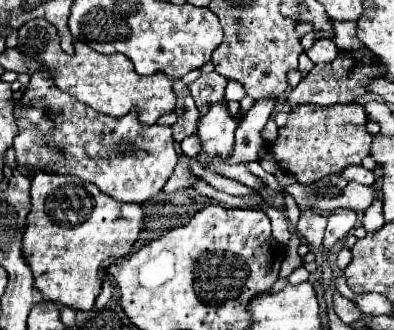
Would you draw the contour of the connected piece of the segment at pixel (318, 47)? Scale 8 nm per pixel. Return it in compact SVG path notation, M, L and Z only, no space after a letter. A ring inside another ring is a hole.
M319 38L307 50L307 56L313 60L313 64L327 64L327 62L331 62L331 58L335 58L335 54L339 54L339 48L335 46L335 42L331 38Z

